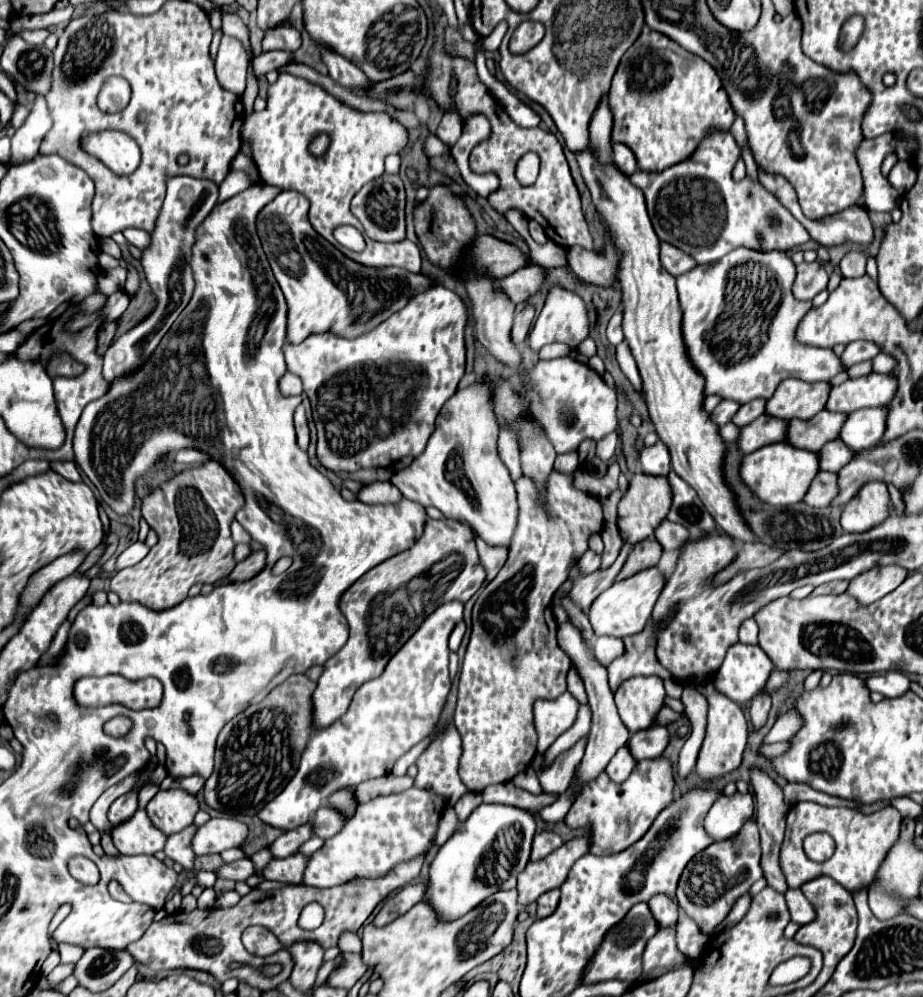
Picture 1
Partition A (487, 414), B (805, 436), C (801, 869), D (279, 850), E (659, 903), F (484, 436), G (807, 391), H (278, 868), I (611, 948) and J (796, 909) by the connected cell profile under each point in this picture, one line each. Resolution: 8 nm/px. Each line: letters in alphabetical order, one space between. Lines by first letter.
A F
B
C
D
E
G
H
I
J

